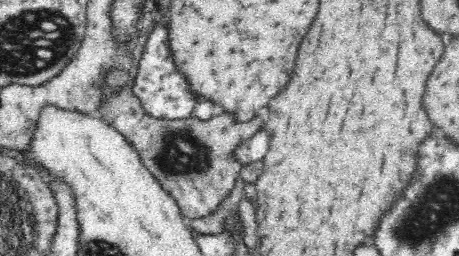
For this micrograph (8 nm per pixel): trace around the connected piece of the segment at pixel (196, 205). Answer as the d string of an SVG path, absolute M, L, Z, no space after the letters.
M107 86L104 89L103 106L99 108L99 117L107 116L109 124L117 129L137 151L143 166L157 179L169 196L172 196L179 204L181 215L193 220L194 218L207 218L217 210L219 204L231 194L235 188L239 171L243 168L243 163L237 159L237 148L243 144L261 125L263 121L258 115L249 122L236 122L230 114L223 113L220 116L212 115L209 120L201 120L196 115L188 117L177 117L167 119L167 117L154 117L145 111L141 101L135 97L130 86L123 86L119 93Z

